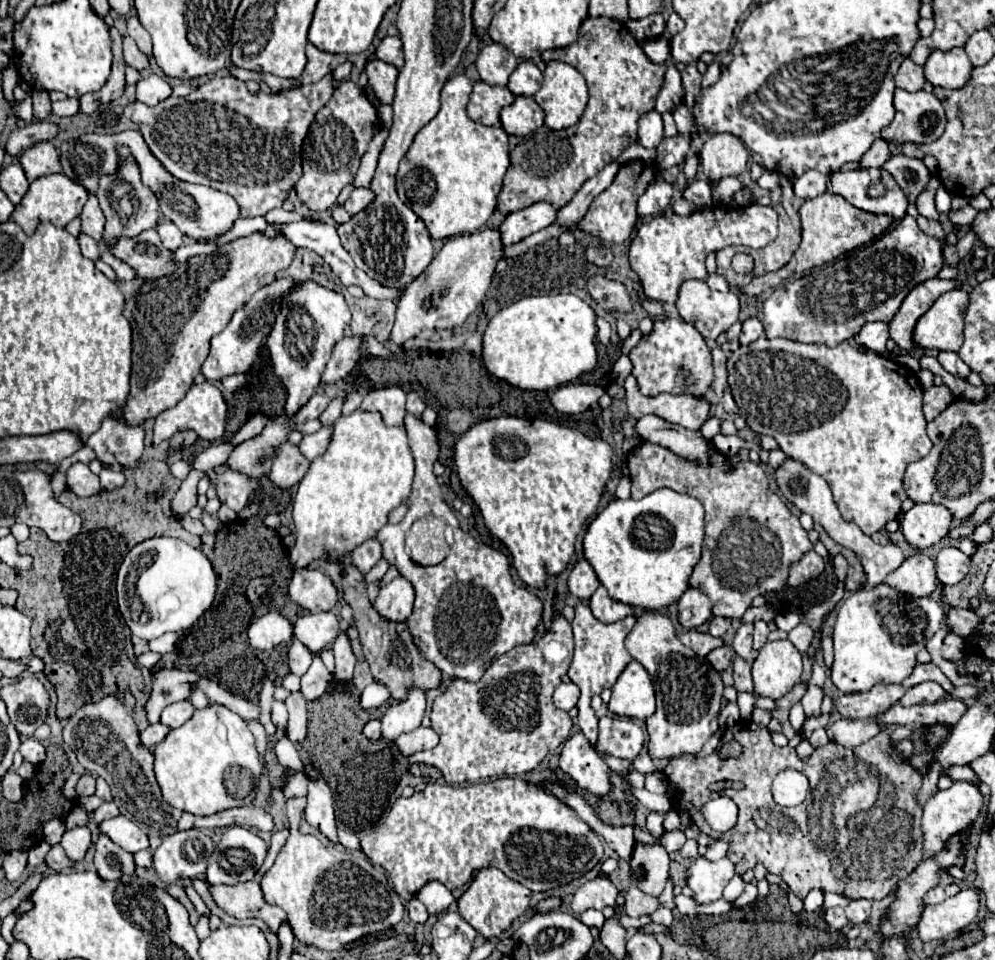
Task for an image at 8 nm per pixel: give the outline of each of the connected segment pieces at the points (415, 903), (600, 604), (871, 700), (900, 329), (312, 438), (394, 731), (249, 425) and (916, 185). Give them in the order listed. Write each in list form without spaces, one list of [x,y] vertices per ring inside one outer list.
[[[413,897],[409,901],[409,905],[407,905],[407,911],[409,911],[411,921],[415,921],[415,923],[425,923],[427,921],[427,909],[425,909],[425,905],[419,899]]]
[[[599,585],[597,591],[593,593],[593,597],[589,599],[589,607],[601,623],[615,623],[615,621],[625,619],[627,615],[633,615],[633,607],[629,607],[625,603],[619,603],[619,601],[613,601],[607,595],[603,585]]]
[[[877,685],[867,693],[849,693],[837,697],[835,709],[841,713],[841,717],[873,719],[897,703],[903,693],[905,689],[901,685]]]
[[[927,279],[925,283],[919,283],[909,291],[909,295],[903,299],[897,315],[889,321],[889,333],[891,339],[903,347],[903,349],[913,349],[913,327],[917,319],[941,297],[945,291],[955,289],[955,281],[943,281],[943,279]]]
[[[321,427],[317,433],[303,437],[303,443],[299,445],[301,453],[303,453],[309,461],[313,461],[315,457],[319,457],[319,455],[323,455],[323,453],[327,451],[331,435],[333,435],[333,431],[331,431],[329,427]]]
[[[411,689],[405,701],[391,705],[381,719],[381,737],[395,741],[401,733],[409,733],[421,725],[425,713],[425,693]]]
[[[253,413],[253,415],[241,425],[241,429],[233,435],[231,443],[233,443],[233,445],[239,445],[239,443],[243,443],[243,441],[247,441],[247,439],[253,439],[255,435],[261,433],[261,429],[265,427],[265,423],[267,423],[267,415],[263,415],[263,413]]]
[[[893,155],[883,167],[895,177],[897,185],[903,189],[909,203],[915,203],[917,195],[927,189],[927,183],[931,179],[931,173],[921,159]]]

